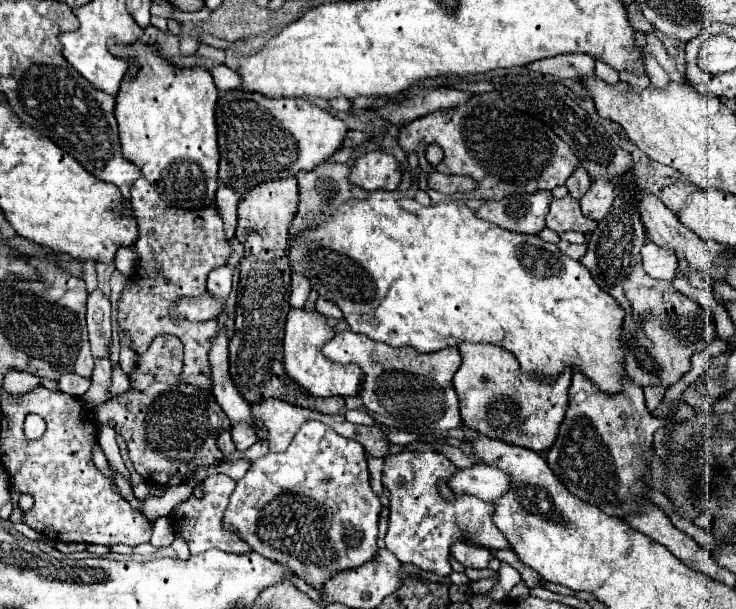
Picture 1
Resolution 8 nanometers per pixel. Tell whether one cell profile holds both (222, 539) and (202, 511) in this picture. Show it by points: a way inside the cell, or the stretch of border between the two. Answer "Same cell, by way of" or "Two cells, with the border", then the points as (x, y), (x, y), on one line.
Same cell, by way of (204, 531)

